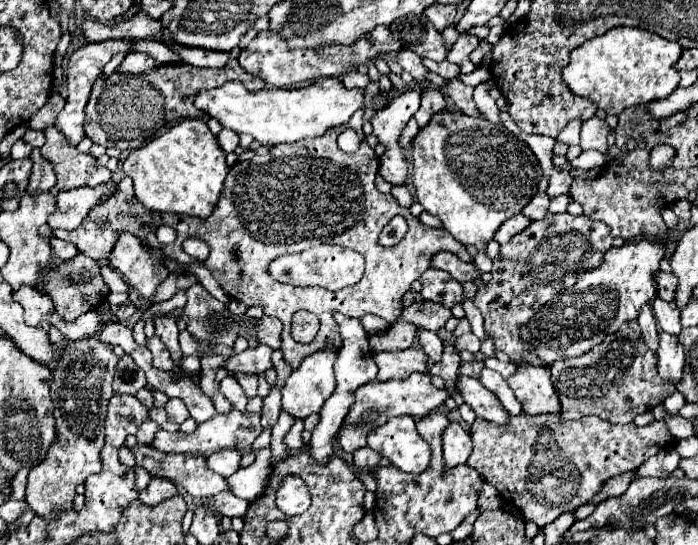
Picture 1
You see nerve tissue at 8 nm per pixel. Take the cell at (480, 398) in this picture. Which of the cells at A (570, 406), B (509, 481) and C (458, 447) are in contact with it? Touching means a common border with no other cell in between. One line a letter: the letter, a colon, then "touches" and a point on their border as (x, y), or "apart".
A: apart
B: touches (494, 423)
C: apart

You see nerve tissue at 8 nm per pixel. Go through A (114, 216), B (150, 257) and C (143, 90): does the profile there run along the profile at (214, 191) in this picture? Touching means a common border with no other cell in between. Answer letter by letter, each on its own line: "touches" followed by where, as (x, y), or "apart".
A: touches (173, 212)
B: apart
C: touches (168, 129)

